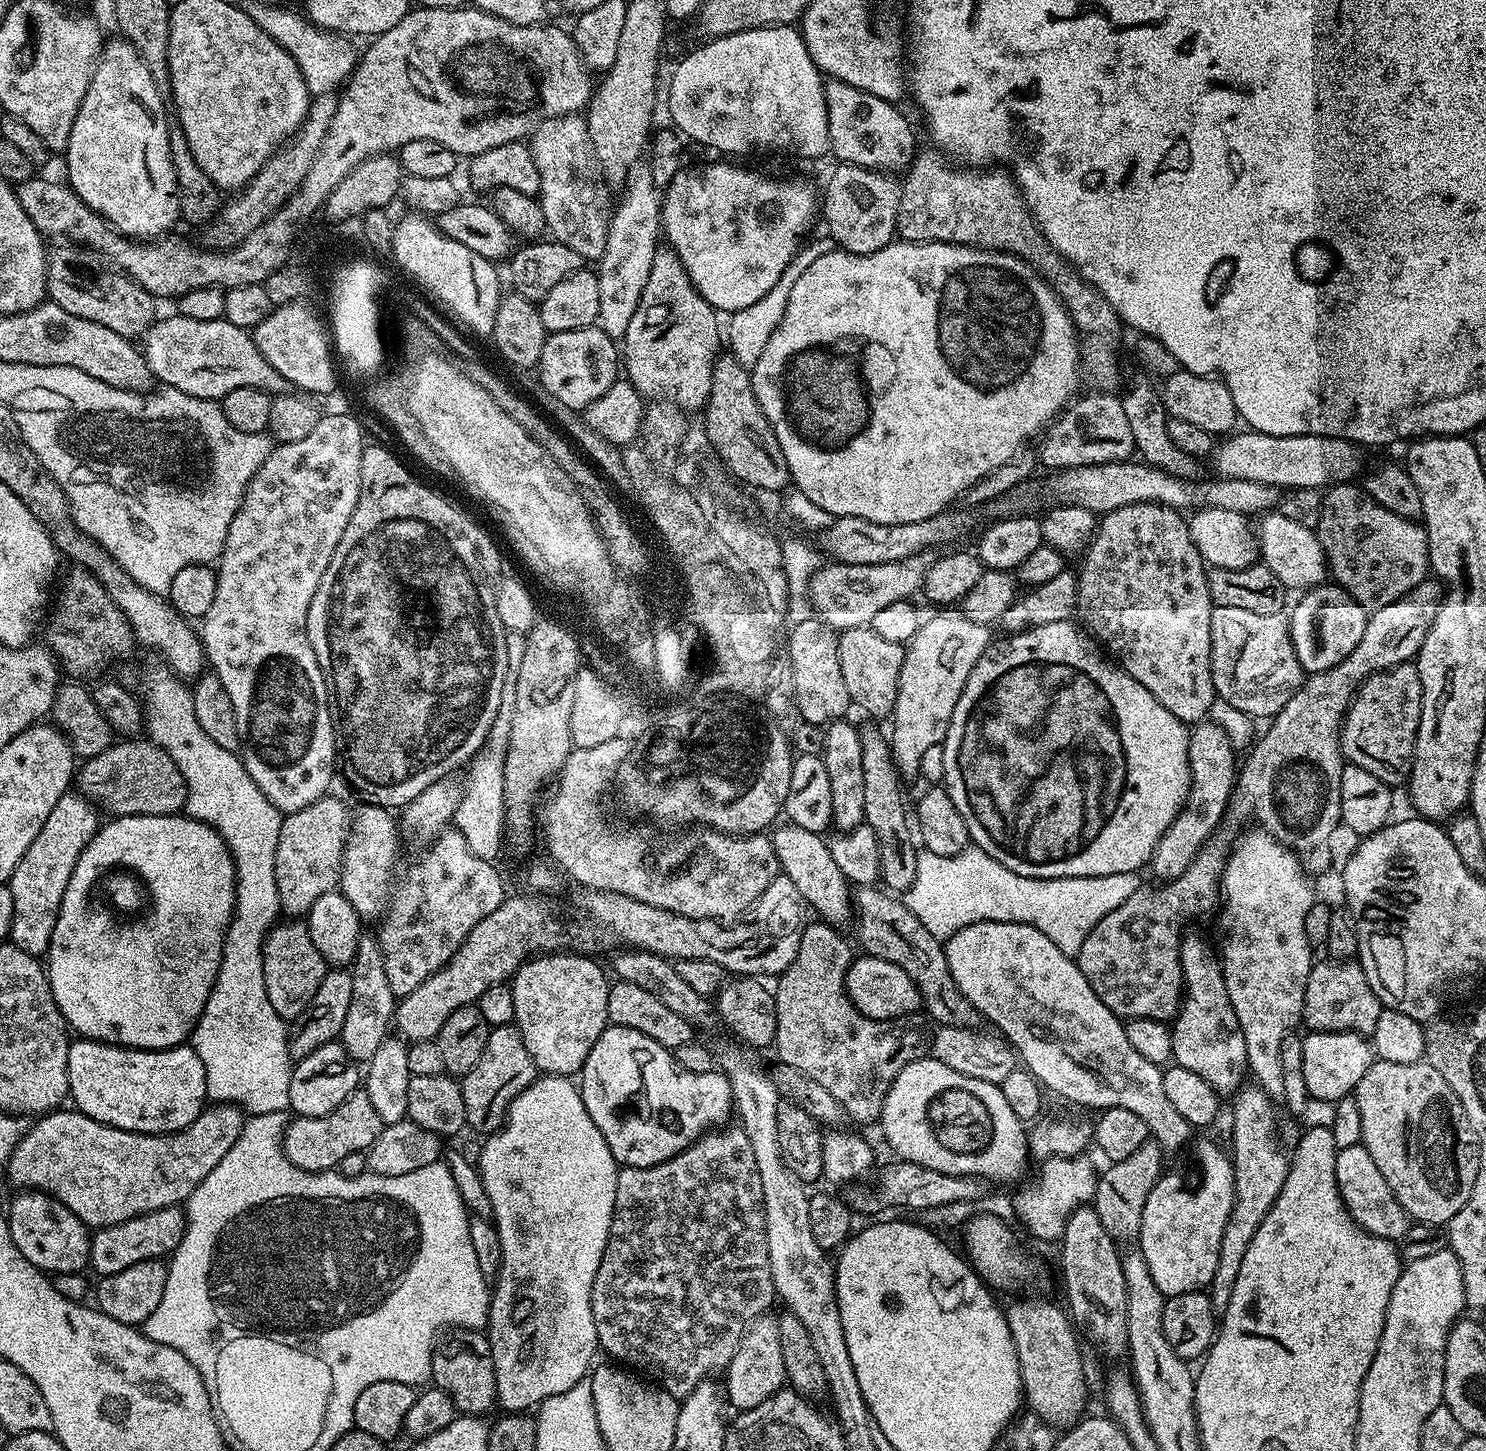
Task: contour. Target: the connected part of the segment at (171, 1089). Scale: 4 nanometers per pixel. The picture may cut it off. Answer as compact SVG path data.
M76 1038L68 1045L68 1095L75 1111L98 1122L127 1132L144 1132L147 1136L163 1136L189 1128L206 1107L206 1070L202 1058L191 1046L179 1048L124 1048L120 1044L103 1044L101 1040Z

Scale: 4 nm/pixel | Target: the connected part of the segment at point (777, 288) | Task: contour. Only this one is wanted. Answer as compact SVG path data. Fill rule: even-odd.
M821 234L817 240L811 240L807 241L806 246L801 247L790 266L782 270L782 278L778 278L778 282L774 282L774 286L770 286L770 290L766 290L766 294L762 294L762 298L754 302L754 306L746 306L727 317L726 348L743 368L750 370L758 362L758 358L762 358L762 350L766 350L770 334L778 330L778 322L782 322L782 314L786 314L786 302L790 302L790 290L794 290L794 282L798 282L798 278L802 278L802 274L806 274L806 270L810 270L810 266L818 262L818 258L837 251L834 238L830 235Z

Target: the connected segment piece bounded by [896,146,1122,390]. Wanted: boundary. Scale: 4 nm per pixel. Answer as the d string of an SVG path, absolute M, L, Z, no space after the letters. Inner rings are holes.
M921 147L917 151L916 156L912 160L912 167L907 169L906 175L903 177L900 185L900 201L898 202L898 218L896 219L896 236L901 241L911 242L914 244L961 244L967 248L985 248L991 252L1009 252L1011 256L1016 256L1020 260L1027 260L1032 265L1032 269L1043 278L1044 281L1053 288L1061 302L1064 303L1064 309L1068 312L1068 317L1072 320L1073 326L1076 328L1076 334L1080 341L1080 371L1085 381L1092 383L1091 387L1096 390L1116 390L1121 387L1120 384L1120 328L1122 329L1122 321L1120 315L1114 310L1114 306L1110 306L1110 302L1106 302L1106 298L1102 298L1096 289L1091 288L1080 276L1079 272L1065 260L1062 254L1058 254L1058 250L1054 250L1054 246L1048 244L1048 239L1042 234L1042 230L1036 224L1036 219L1029 212L1024 195L1020 193L1020 186L1015 179L1007 171L1004 170L977 170L972 166L957 166L943 152L935 147Z

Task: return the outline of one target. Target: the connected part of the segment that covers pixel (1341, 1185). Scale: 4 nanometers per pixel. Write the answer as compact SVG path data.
M1363 1143L1346 1146L1337 1151L1334 1174L1342 1202L1360 1227L1366 1229L1371 1236L1383 1240L1400 1242L1407 1237L1410 1227L1408 1211L1401 1206L1398 1198L1394 1198L1390 1186L1386 1186L1382 1170L1378 1170L1374 1158L1370 1158L1370 1150L1366 1150Z

